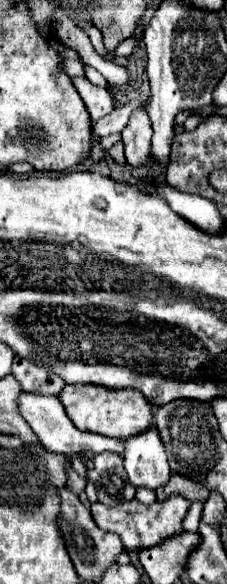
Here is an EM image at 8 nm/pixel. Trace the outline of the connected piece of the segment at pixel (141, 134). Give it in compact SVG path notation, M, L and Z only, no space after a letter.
M134 112L126 128L122 130L124 152L126 152L126 160L130 166L134 168L142 166L142 162L150 158L150 138L152 138L152 126L148 120L148 114Z

